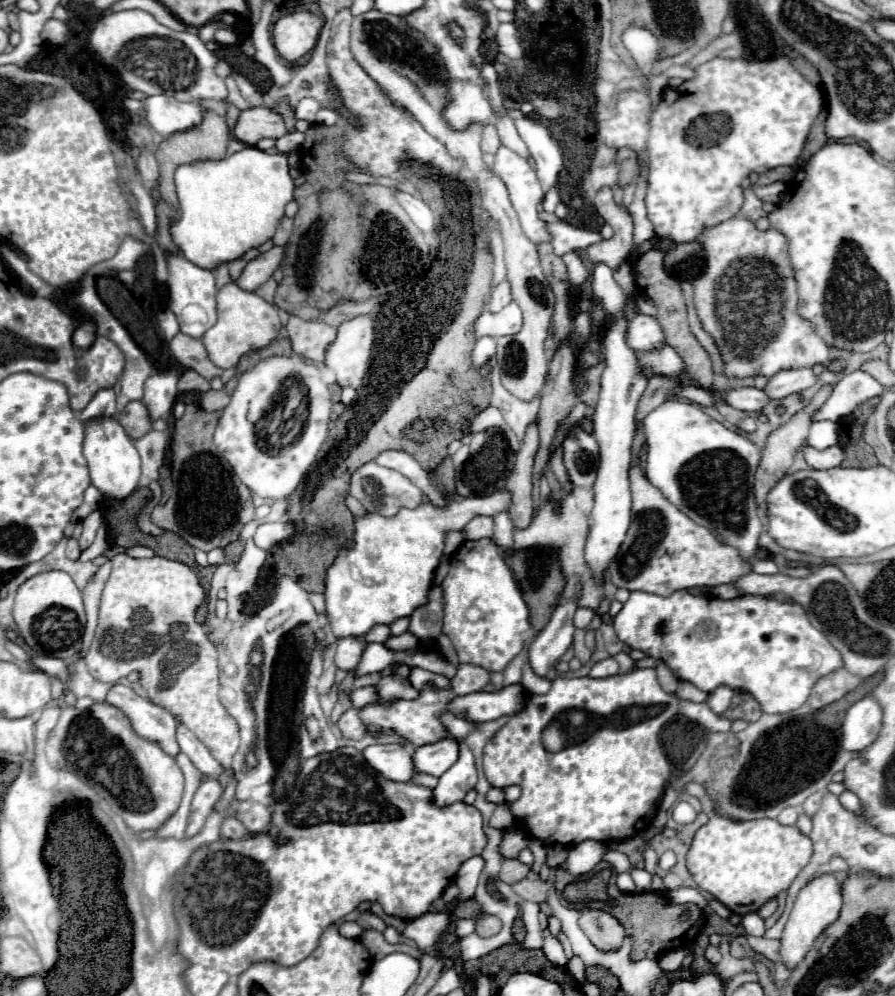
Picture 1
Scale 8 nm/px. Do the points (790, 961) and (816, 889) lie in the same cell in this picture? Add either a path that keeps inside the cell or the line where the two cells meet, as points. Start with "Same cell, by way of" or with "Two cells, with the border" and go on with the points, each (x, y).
Same cell, by way of (807, 925)

